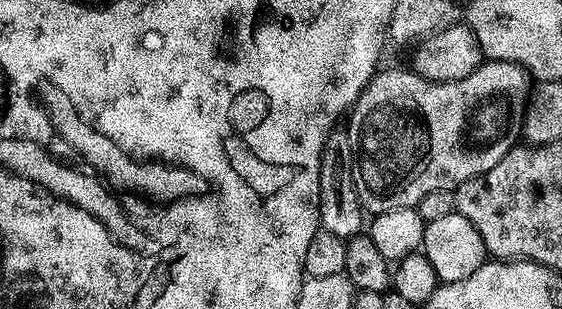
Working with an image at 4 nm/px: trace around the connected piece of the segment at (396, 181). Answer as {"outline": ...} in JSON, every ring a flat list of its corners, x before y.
{"outline":[[485,61,457,82,432,82,408,70,381,69,360,94,347,119,354,185,365,211,372,216,390,212,390,208,416,206,429,192,455,191,466,180,479,178,517,145,522,128,530,78,512,62]]}

